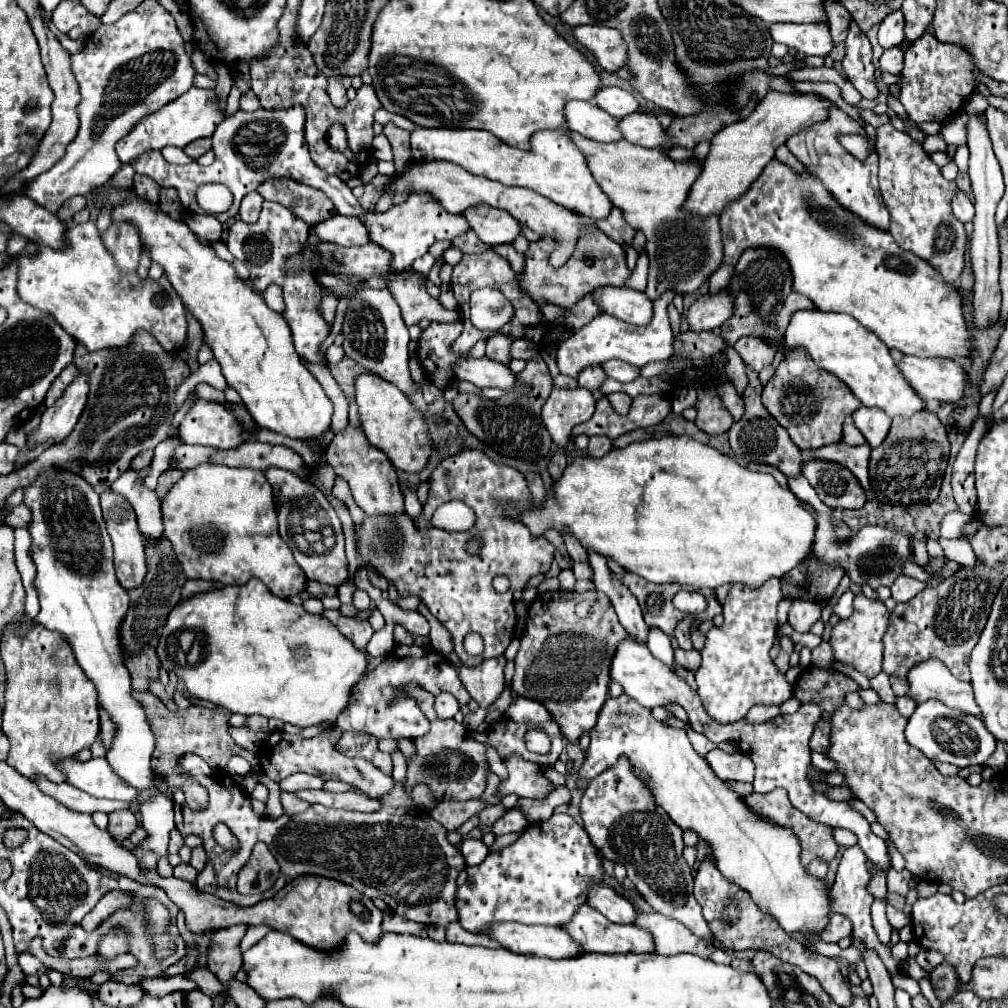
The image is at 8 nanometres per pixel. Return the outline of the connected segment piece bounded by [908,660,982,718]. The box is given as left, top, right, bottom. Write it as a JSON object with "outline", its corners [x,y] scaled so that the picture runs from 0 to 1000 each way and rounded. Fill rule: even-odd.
{"outline":[[[919,655],[909,659],[901,667],[903,692],[911,698],[917,694],[931,694],[942,702],[954,704],[974,712],[974,704],[966,696],[966,685],[962,677],[952,677],[933,655]]]}

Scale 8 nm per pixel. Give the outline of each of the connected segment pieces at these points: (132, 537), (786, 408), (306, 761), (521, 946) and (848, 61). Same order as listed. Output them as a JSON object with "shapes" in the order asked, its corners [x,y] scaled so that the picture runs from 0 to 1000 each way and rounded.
{"shapes":[[[[107,486],[107,488],[101,488],[99,490],[99,500],[101,500],[101,508],[103,508],[103,514],[105,514],[105,522],[107,522],[107,530],[111,534],[111,540],[113,540],[113,562],[115,562],[115,571],[117,571],[117,577],[129,585],[133,581],[141,581],[143,577],[143,571],[145,571],[145,558],[143,558],[143,534],[137,526],[137,520],[135,520],[135,510],[129,502],[129,498]]],[[[788,347],[780,349],[766,377],[758,383],[756,401],[794,446],[804,446],[831,438],[837,417],[853,403],[853,397],[827,371],[813,367],[798,347]]],[[[327,720],[325,724],[317,726],[312,732],[288,730],[284,726],[278,726],[278,728],[274,728],[274,730],[270,730],[266,734],[264,746],[260,746],[260,764],[272,776],[278,776],[278,774],[286,772],[292,766],[306,766],[306,768],[317,770],[321,774],[333,772],[333,774],[351,778],[359,786],[363,786],[367,792],[379,792],[381,788],[385,788],[387,782],[389,782],[389,778],[391,778],[389,770],[379,768],[369,756],[363,756],[359,752],[347,752],[347,750],[339,748],[333,742],[337,730],[339,730],[339,724],[335,724],[335,720]]],[[[500,915],[500,919],[490,919],[484,931],[492,933],[506,944],[522,948],[567,950],[577,944],[577,940],[554,919],[522,919]]],[[[847,20],[843,22],[837,44],[839,44],[839,56],[835,60],[835,69],[839,77],[857,97],[869,97],[871,87],[867,83],[869,67],[865,63],[865,46],[861,36],[855,30],[851,30]]]]}

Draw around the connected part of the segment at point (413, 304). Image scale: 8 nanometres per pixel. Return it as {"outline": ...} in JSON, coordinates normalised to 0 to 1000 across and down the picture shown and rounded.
{"outline":[[[409,272],[405,276],[393,274],[387,280],[387,290],[399,308],[399,315],[403,323],[415,321],[417,317],[437,317],[437,319],[454,319],[454,308],[442,308],[435,298],[427,296],[427,292],[419,284],[419,276]]]}

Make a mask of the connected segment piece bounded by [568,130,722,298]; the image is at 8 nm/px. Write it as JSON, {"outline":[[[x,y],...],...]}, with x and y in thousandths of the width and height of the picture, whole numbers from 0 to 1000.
{"outline":[[[563,129],[563,135],[581,155],[583,167],[597,190],[605,196],[609,204],[613,204],[619,210],[619,216],[631,228],[637,228],[641,232],[641,248],[645,254],[643,284],[639,288],[641,294],[653,296],[663,286],[671,288],[673,292],[692,288],[694,282],[702,278],[716,260],[716,236],[712,216],[706,214],[696,220],[692,216],[673,210],[675,202],[679,202],[683,194],[687,181],[692,177],[694,161],[667,161],[663,153],[657,153],[655,149],[629,145],[621,139],[589,141],[585,137],[569,133],[567,129]]]}

